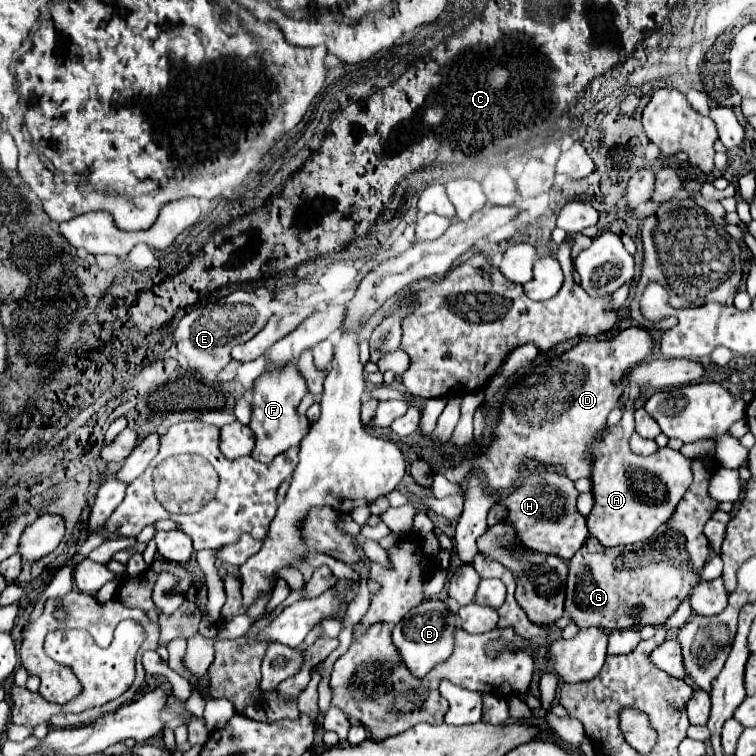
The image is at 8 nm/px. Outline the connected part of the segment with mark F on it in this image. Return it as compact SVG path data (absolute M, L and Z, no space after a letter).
M294 365L284 367L282 371L264 371L254 381L254 399L252 399L252 421L250 429L256 433L256 447L250 453L260 463L272 463L272 459L284 453L290 447L298 447L306 437L310 423L306 417L296 413L302 397L306 395L306 381L300 373L296 373Z

